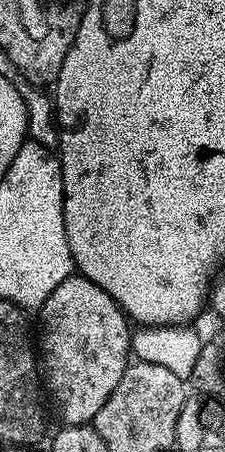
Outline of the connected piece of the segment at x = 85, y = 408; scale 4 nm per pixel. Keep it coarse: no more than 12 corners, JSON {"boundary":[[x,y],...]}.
{"boundary":[[68,277],[40,306],[64,424],[99,415],[131,364],[127,314]]}

